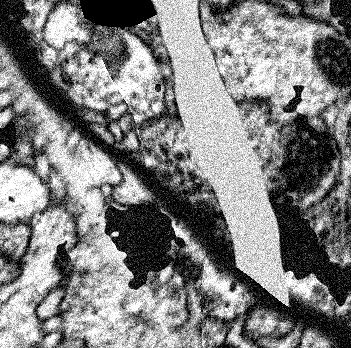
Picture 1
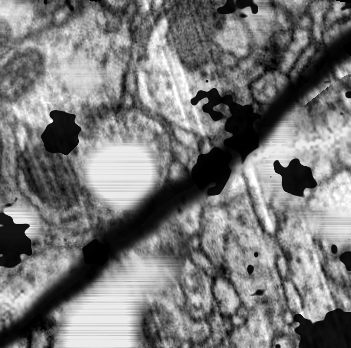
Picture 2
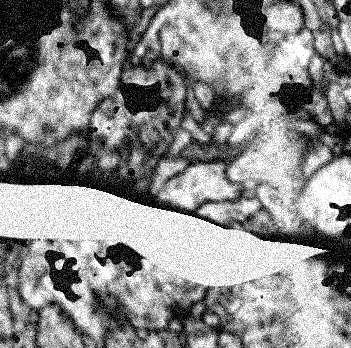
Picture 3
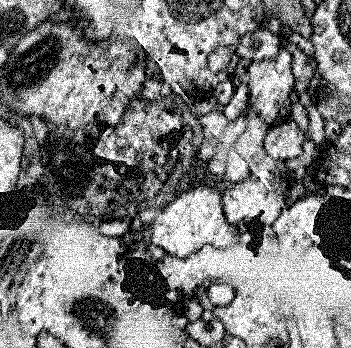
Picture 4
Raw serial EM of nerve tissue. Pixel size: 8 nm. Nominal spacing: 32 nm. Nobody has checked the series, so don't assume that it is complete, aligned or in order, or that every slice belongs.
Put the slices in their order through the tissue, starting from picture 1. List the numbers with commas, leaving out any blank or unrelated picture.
1, 2, 3, 4

